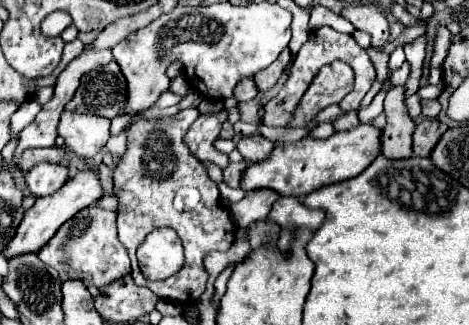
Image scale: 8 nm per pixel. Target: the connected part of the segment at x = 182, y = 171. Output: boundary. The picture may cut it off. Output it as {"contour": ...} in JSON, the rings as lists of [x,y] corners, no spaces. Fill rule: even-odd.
{"contour":[[[196,108],[182,110],[174,118],[140,120],[128,130],[128,150],[114,170],[114,196],[118,198],[118,240],[126,246],[132,260],[132,278],[138,286],[148,286],[162,300],[178,302],[184,306],[196,304],[204,294],[208,274],[202,268],[202,258],[212,250],[228,250],[234,240],[234,222],[228,208],[222,206],[218,186],[210,180],[200,160],[194,160],[182,142],[190,124],[198,118]],[[154,228],[174,228],[182,240],[186,260],[182,268],[166,280],[146,280],[136,262],[136,248],[144,236]]]}

